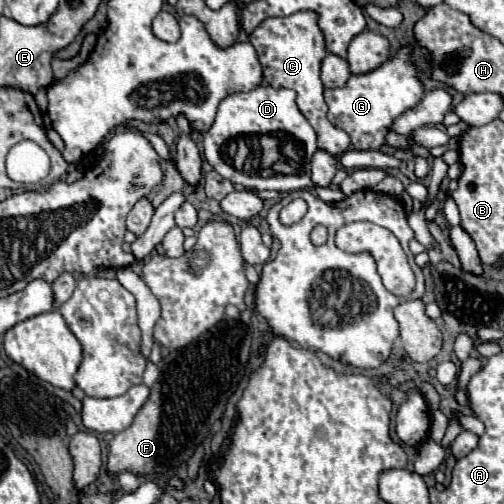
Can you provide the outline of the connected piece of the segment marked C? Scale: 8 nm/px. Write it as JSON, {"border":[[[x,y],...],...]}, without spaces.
{"border":[[[306,11],[306,13],[294,13],[290,17],[266,19],[252,31],[250,43],[258,53],[260,65],[264,69],[264,79],[272,87],[294,89],[298,93],[296,105],[300,113],[308,119],[308,123],[314,127],[318,137],[318,147],[326,149],[326,153],[330,153],[332,157],[340,157],[348,149],[350,137],[344,131],[336,129],[326,117],[328,107],[322,97],[324,85],[320,81],[320,63],[326,55],[326,47],[324,47],[322,31],[318,29],[316,23],[316,13]]]}

